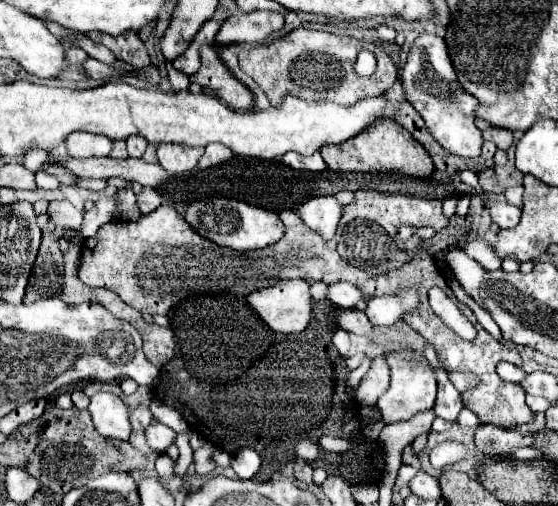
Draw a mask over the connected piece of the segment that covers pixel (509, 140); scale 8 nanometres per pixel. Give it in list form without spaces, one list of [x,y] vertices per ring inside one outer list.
[[[495,126],[487,128],[483,132],[483,138],[495,142],[495,146],[501,148],[501,150],[507,150],[513,144],[513,134],[509,130],[501,130],[501,128],[495,128]]]

